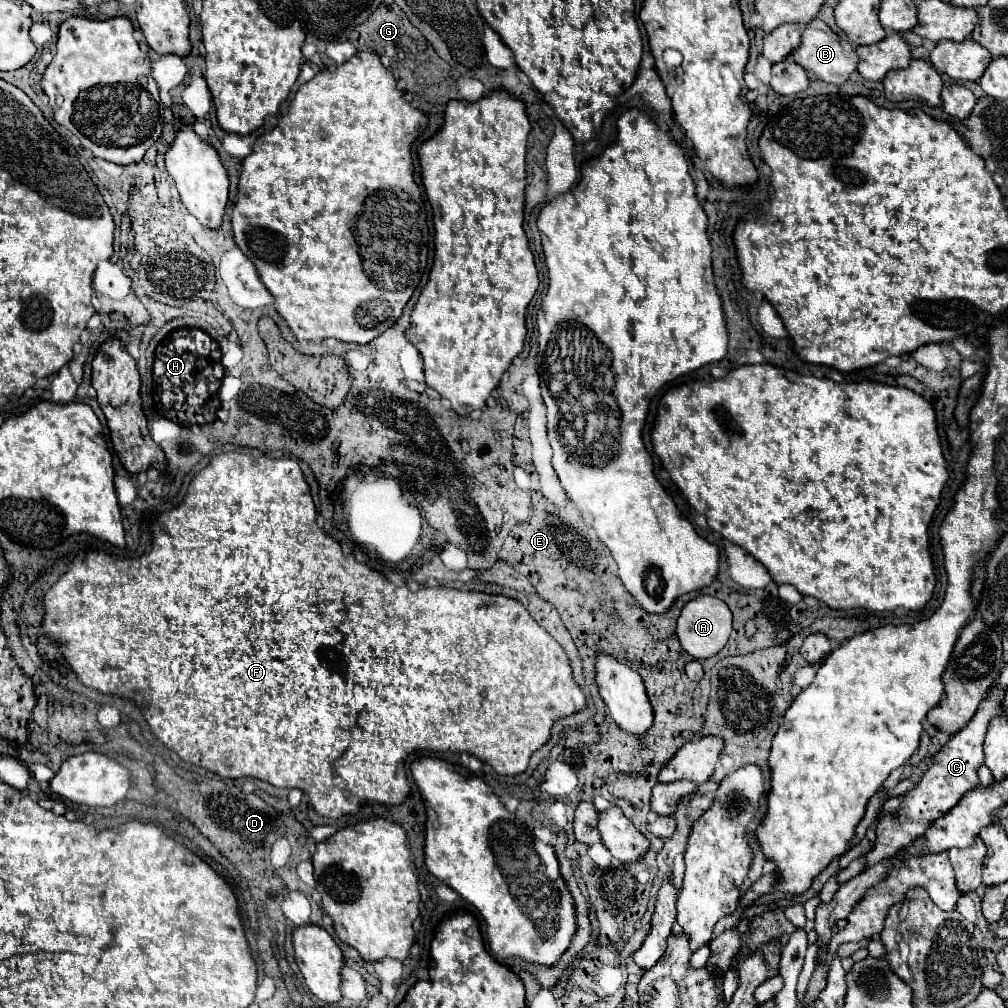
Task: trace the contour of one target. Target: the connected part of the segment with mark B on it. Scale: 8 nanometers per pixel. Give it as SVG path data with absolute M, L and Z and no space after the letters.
M815 18L813 22L807 24L807 28L803 30L801 36L801 46L793 52L793 58L797 64L801 64L807 72L815 74L819 80L829 82L829 84L845 84L849 74L853 70L857 70L857 54L855 48L845 40L841 40L825 22L821 22L819 18Z

